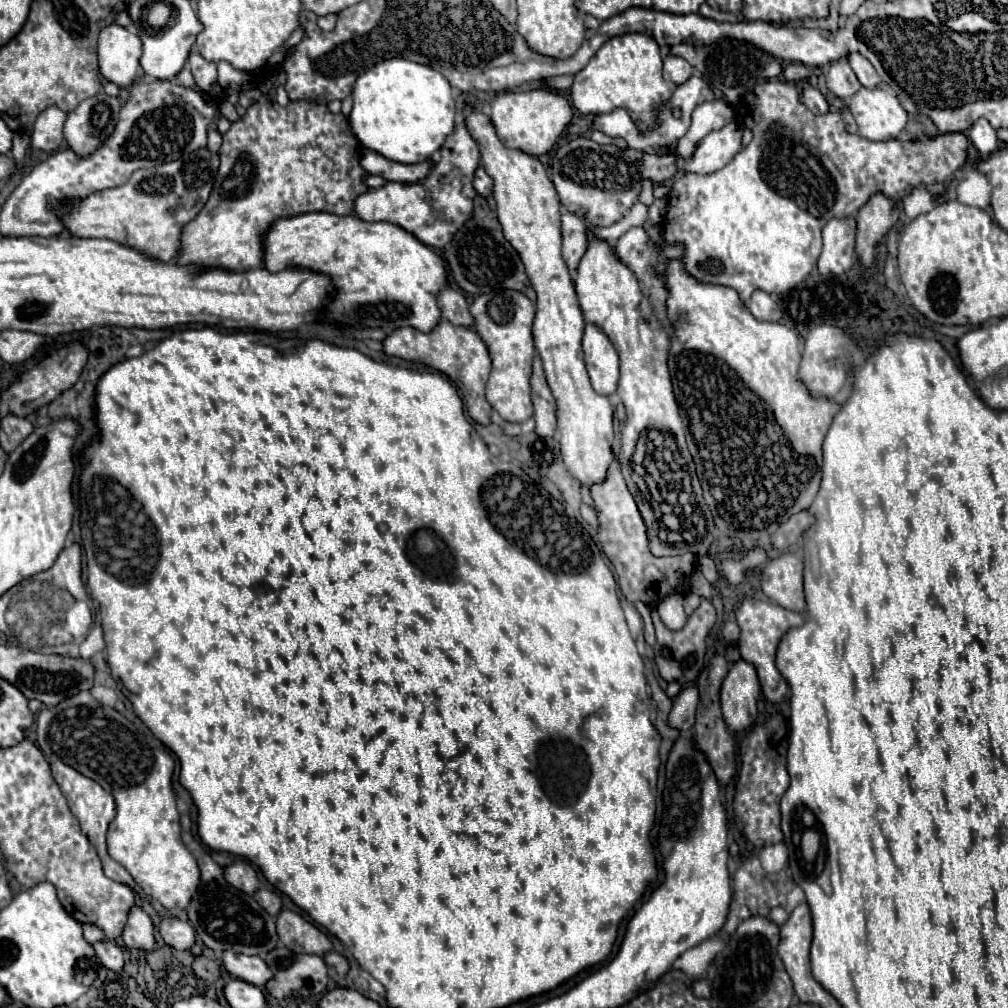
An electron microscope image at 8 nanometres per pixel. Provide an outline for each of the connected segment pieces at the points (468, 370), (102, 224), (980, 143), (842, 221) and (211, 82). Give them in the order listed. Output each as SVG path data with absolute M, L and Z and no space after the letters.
M441 320L437 324L437 328L429 334L423 334L415 328L401 328L401 330L391 332L383 340L383 350L387 354L403 358L403 360L423 362L425 366L435 368L435 370L443 372L445 376L449 376L455 382L455 386L461 390L469 416L483 426L491 424L493 408L485 400L485 382L489 378L489 372L491 372L491 358L489 358L489 350L485 346L485 342L479 338L477 332L473 332L469 328L453 326L451 322Z
M201 148L183 160L167 162L151 170L137 170L127 184L95 192L85 200L75 202L75 208L63 216L63 224L75 236L117 240L161 262L171 262L181 254L183 226L189 224L207 204L217 168L219 154Z
M979 118L973 128L969 130L969 138L973 140L973 144L977 146L977 150L981 152L981 156L989 156L991 152L995 152L999 148L999 142L997 142L997 134L995 134L995 128L989 124L989 120L985 118Z
M831 218L823 228L823 252L819 256L821 274L843 274L855 264L855 218Z
M193 50L189 54L189 66L193 72L193 78L197 82L197 86L207 92L211 98L219 98L221 96L221 88L217 86L217 64L205 60L197 50Z

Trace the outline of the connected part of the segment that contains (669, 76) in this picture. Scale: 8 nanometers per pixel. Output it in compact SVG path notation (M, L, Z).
M669 54L663 60L663 78L665 80L671 80L673 84L683 84L691 74L693 74L693 68L683 58Z

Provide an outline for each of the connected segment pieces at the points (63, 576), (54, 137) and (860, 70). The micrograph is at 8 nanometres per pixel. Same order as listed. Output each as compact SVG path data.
M77 544L67 546L59 554L55 566L51 568L51 580L59 588L69 590L77 600L87 600L87 592L81 580L81 550Z
M49 106L45 112L41 112L33 126L33 134L31 134L33 148L43 150L43 152L59 150L63 142L65 120L67 120L67 114L59 110L57 106Z
M859 52L849 54L849 64L865 88L877 88L881 84L881 78L875 72L875 68L871 66L871 62L867 58L863 58Z

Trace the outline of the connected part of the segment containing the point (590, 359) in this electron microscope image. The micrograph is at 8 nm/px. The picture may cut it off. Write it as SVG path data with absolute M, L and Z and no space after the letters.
M595 324L585 326L583 352L595 392L603 396L613 396L619 380L619 358L609 338Z

